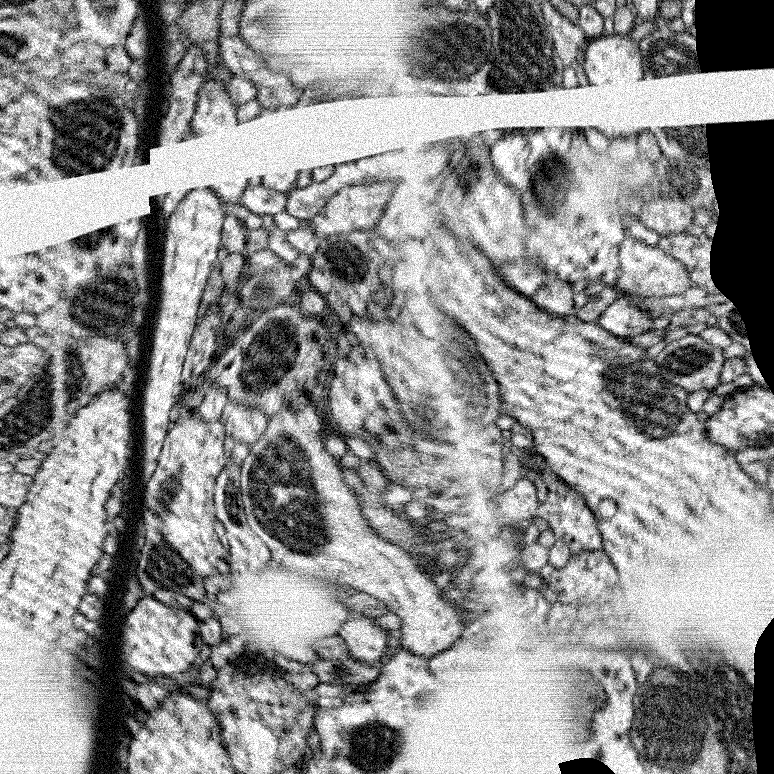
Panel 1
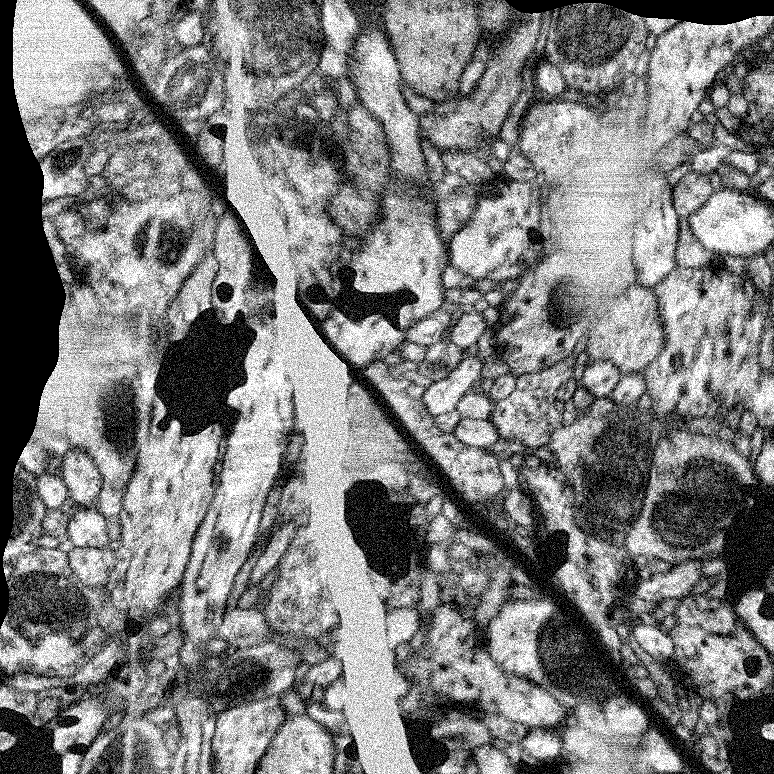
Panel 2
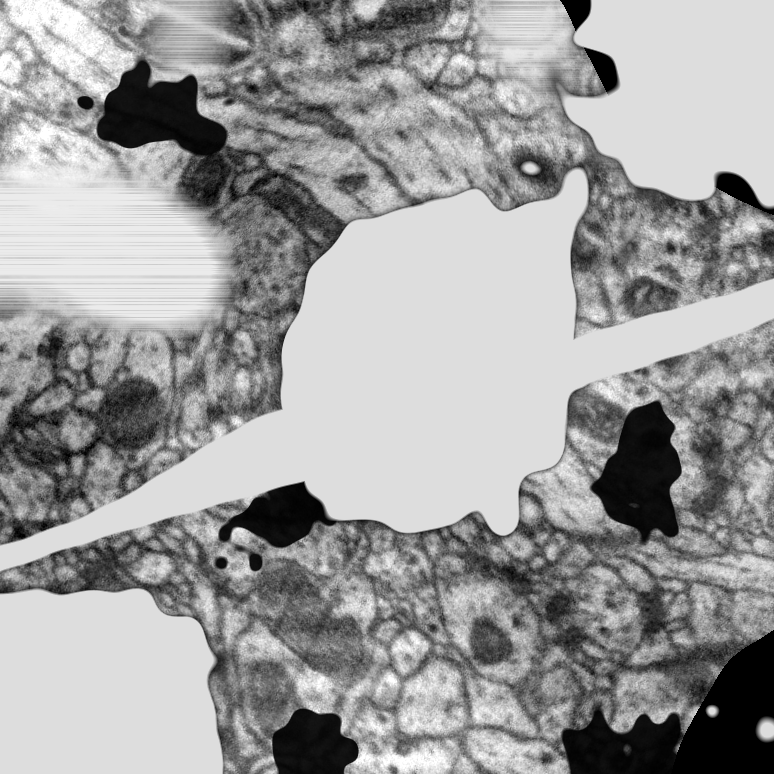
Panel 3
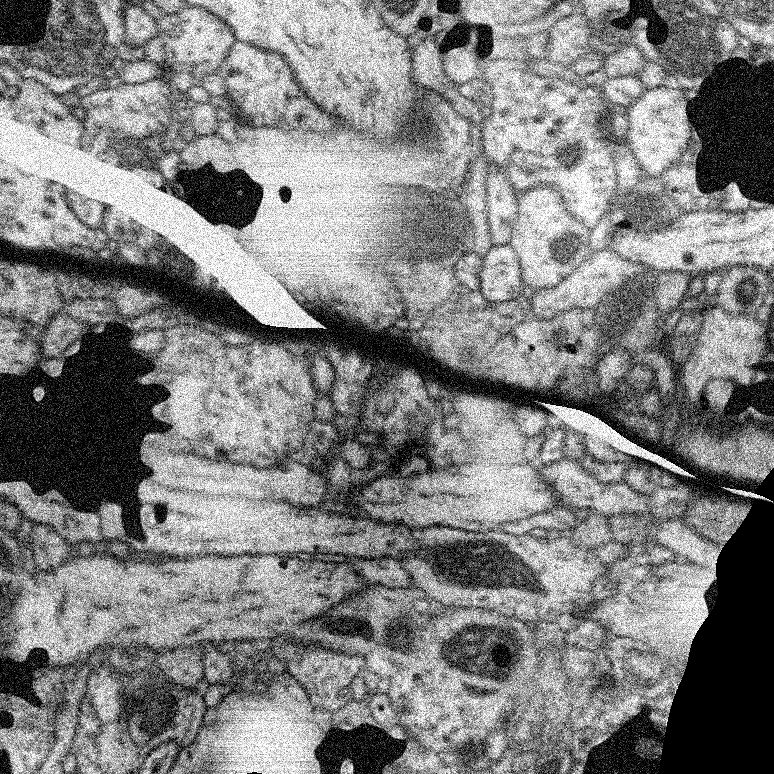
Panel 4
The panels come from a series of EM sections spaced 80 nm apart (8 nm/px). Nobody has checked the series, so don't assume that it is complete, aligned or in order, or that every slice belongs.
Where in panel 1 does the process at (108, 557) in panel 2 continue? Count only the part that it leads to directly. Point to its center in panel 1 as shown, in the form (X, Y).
(10, 486)

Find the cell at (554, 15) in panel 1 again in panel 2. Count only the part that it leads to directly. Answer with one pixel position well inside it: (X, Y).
(691, 194)

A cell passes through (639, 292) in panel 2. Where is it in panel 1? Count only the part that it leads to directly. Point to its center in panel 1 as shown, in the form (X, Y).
(467, 197)

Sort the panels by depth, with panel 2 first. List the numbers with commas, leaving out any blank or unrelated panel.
2, 3, 4, 1

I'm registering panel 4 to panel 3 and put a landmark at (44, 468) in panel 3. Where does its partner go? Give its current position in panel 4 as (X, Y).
(142, 135)

